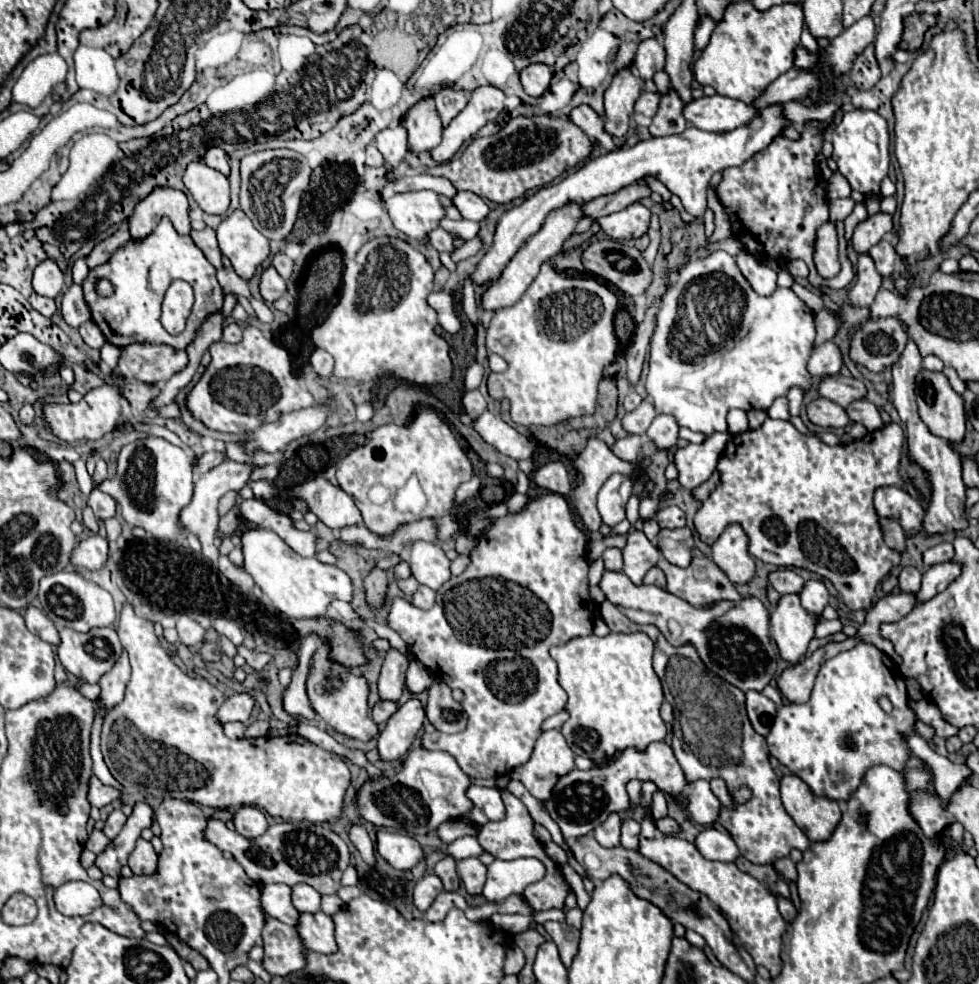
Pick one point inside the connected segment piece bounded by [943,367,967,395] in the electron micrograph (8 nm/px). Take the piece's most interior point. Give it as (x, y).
(958, 385)

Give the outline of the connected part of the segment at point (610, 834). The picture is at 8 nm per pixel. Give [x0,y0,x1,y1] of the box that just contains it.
[593,814,621,848]

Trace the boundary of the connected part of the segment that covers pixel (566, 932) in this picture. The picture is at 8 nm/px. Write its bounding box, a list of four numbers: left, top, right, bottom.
[543,922,579,968]

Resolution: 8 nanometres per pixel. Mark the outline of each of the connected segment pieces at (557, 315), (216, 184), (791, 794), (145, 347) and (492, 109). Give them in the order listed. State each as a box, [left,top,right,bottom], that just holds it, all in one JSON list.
[[487,264,619,426],[183,162,229,214],[781,776,841,842],[117,344,187,384],[431,86,505,164]]

